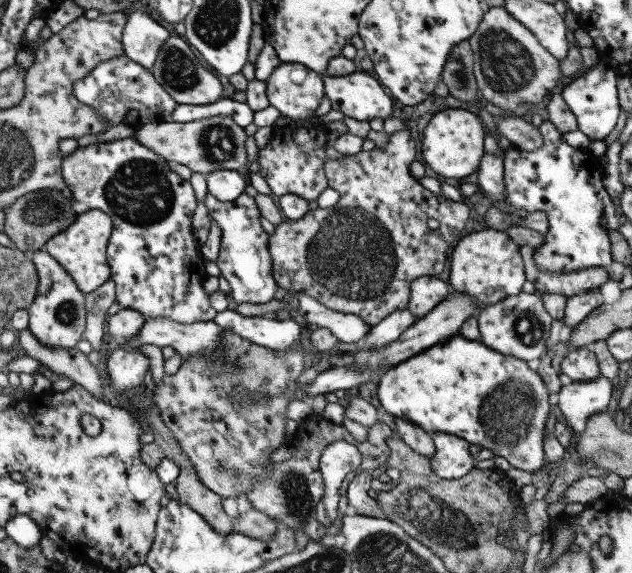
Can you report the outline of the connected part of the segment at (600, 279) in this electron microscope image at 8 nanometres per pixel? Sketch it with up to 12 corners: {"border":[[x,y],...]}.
{"border":[[518,246],[527,281],[566,298],[608,283],[603,266],[567,273],[535,268],[533,248]]}

